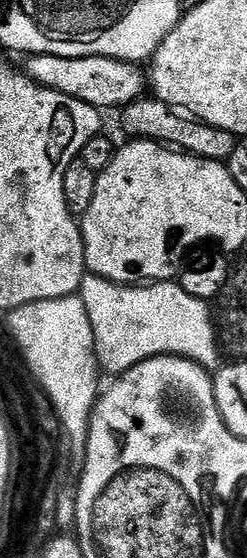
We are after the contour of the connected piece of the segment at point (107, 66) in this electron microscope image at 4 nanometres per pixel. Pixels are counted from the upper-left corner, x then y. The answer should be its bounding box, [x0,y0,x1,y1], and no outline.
[25,54,145,110]

